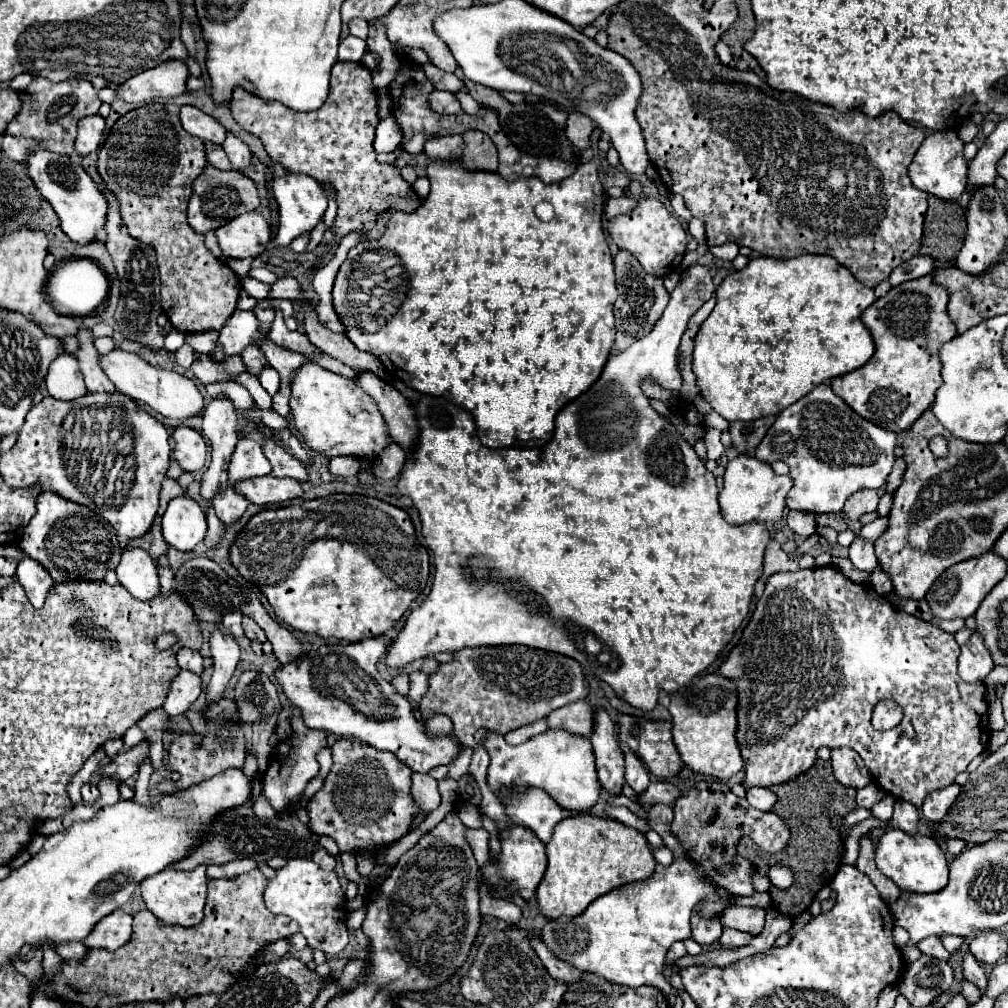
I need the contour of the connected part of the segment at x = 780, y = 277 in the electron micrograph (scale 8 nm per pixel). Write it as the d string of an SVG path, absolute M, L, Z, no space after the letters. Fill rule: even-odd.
M802 255L794 259L752 259L744 269L734 271L720 283L716 289L716 307L700 325L694 339L692 369L700 395L730 423L778 415L782 409L808 395L816 385L828 383L870 361L876 345L860 317L874 301L874 291L858 283L834 257Z

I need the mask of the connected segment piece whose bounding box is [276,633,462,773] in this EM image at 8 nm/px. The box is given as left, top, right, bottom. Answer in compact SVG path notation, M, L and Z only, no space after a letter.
M386 633L376 639L364 639L358 643L332 643L304 657L282 665L276 671L286 697L300 709L304 723L310 729L322 729L340 737L362 739L364 743L394 753L412 771L428 773L434 767L450 765L462 743L454 733L428 735L424 721L412 713L412 705L402 697L388 681L384 681L376 669L378 657L388 649L392 635Z

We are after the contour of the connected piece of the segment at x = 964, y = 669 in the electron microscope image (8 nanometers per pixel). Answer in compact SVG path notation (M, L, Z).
M978 631L972 633L966 645L962 645L962 655L958 659L958 673L964 681L984 681L986 675L992 671L994 661L990 657L990 651L986 649L982 637L978 637Z

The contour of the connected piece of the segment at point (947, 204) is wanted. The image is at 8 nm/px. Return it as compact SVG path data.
M928 197L928 211L924 217L924 237L920 255L930 255L940 263L952 263L960 253L966 237L966 209L956 201L942 201L938 197Z

